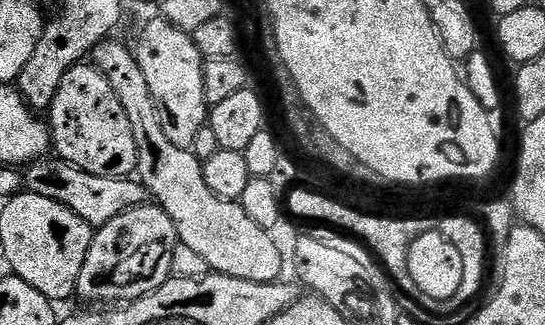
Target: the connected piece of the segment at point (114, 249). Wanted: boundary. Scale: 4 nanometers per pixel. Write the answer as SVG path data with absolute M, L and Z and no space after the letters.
M156 203L131 207L127 211L115 215L115 219L111 219L94 232L89 254L83 263L83 271L77 280L76 296L78 298L102 297L105 301L113 301L109 303L117 303L122 299L126 302L137 301L143 295L154 293L159 287L163 287L165 281L169 280L174 272L173 252L176 249L179 249L179 242L175 223L171 219L171 215L167 215L167 211L163 211Z

